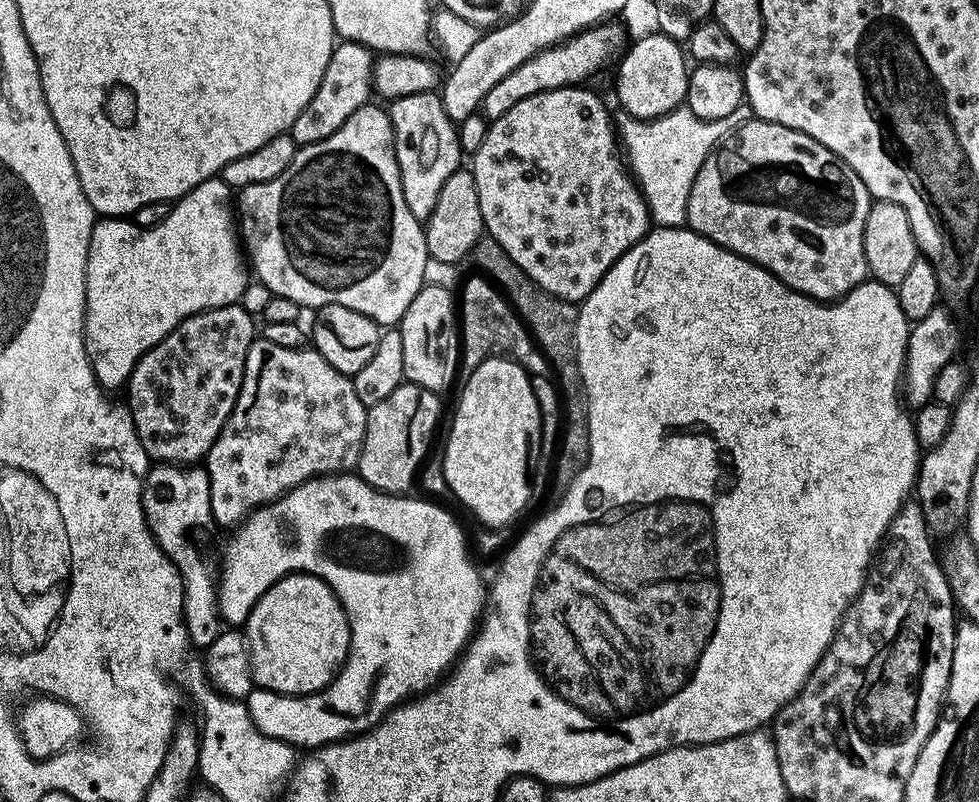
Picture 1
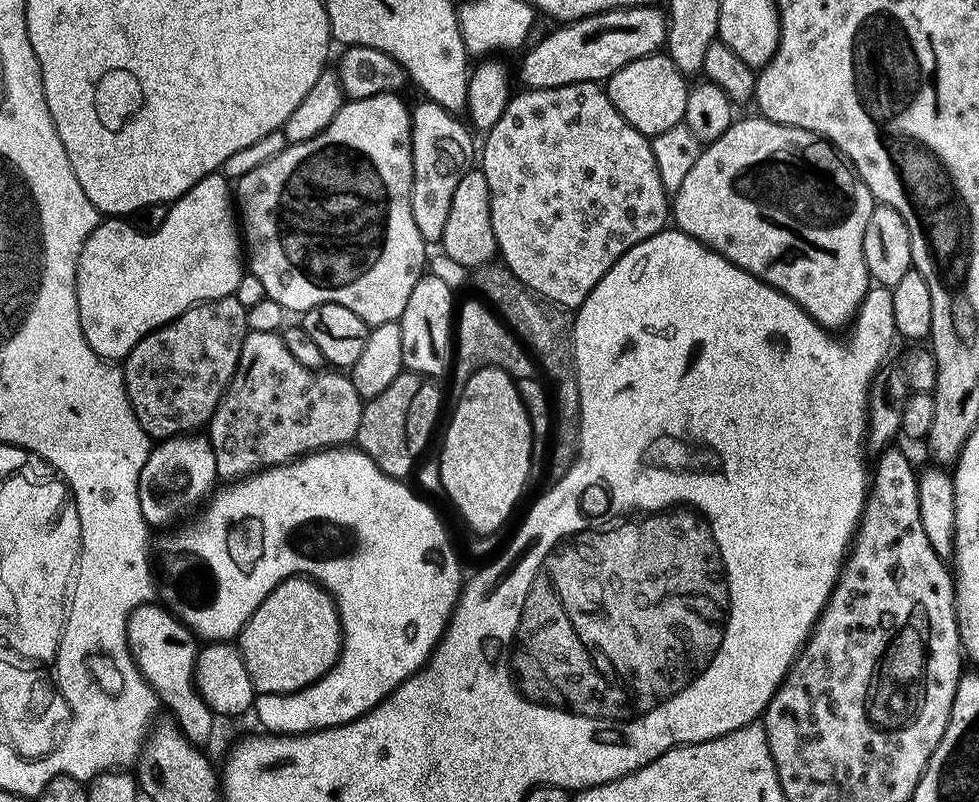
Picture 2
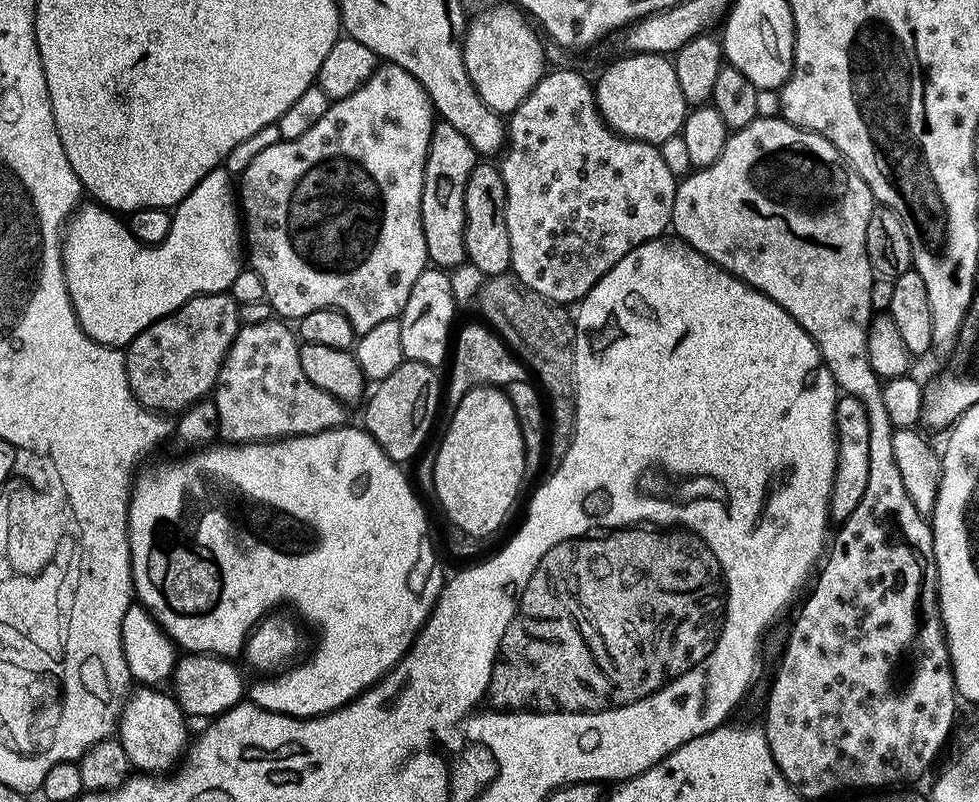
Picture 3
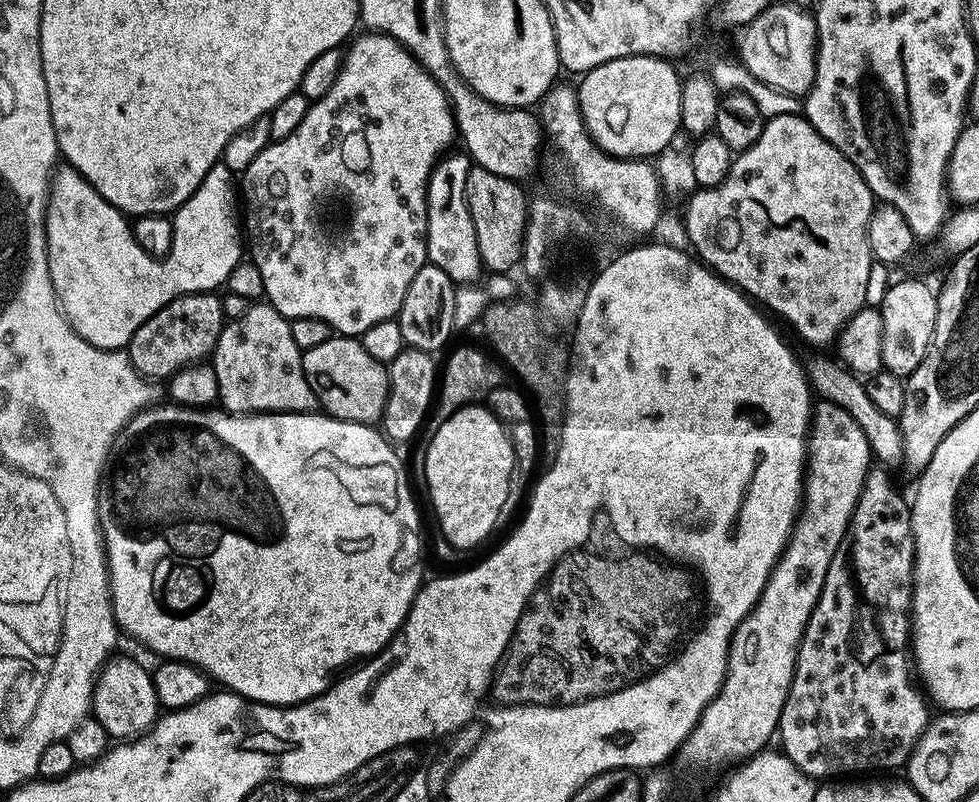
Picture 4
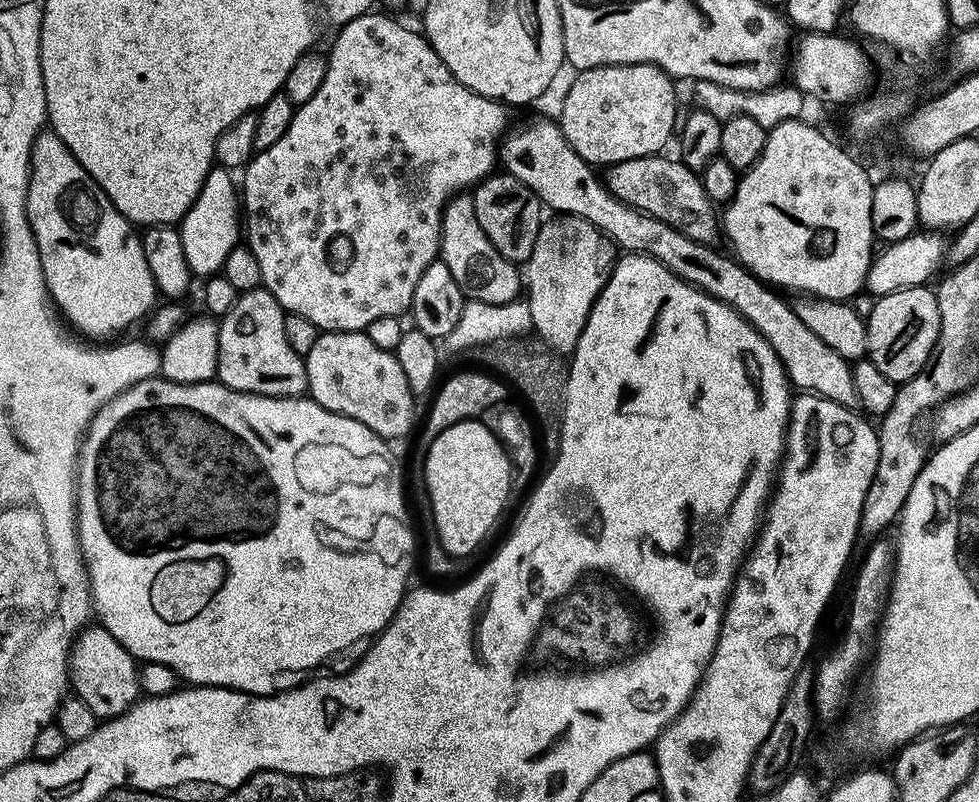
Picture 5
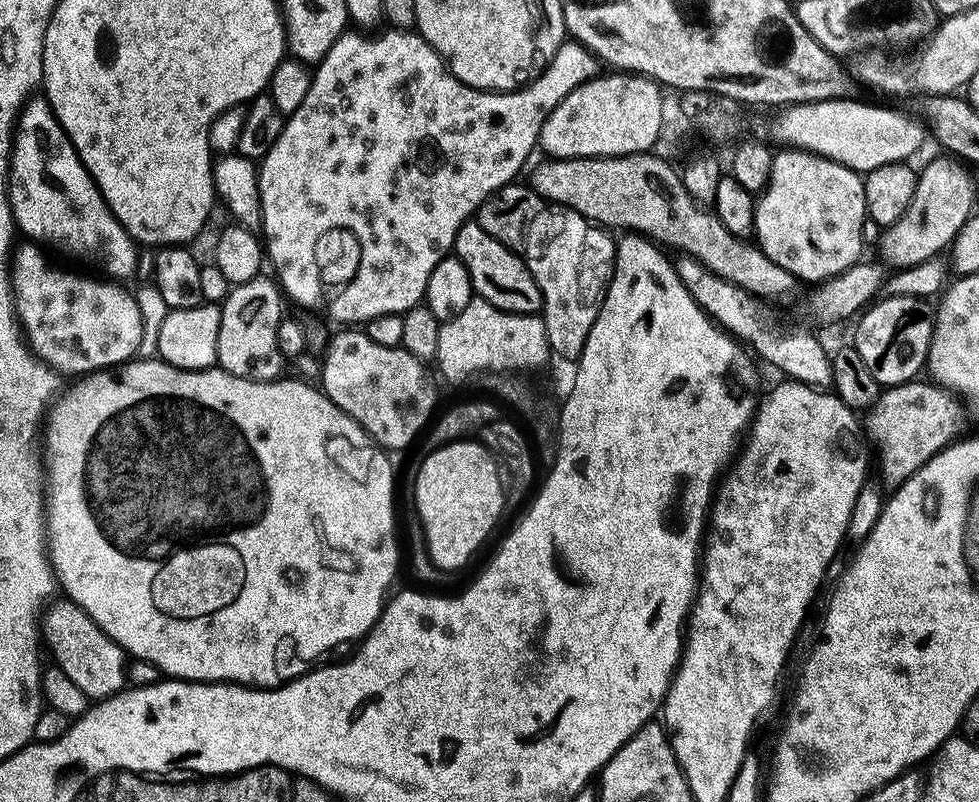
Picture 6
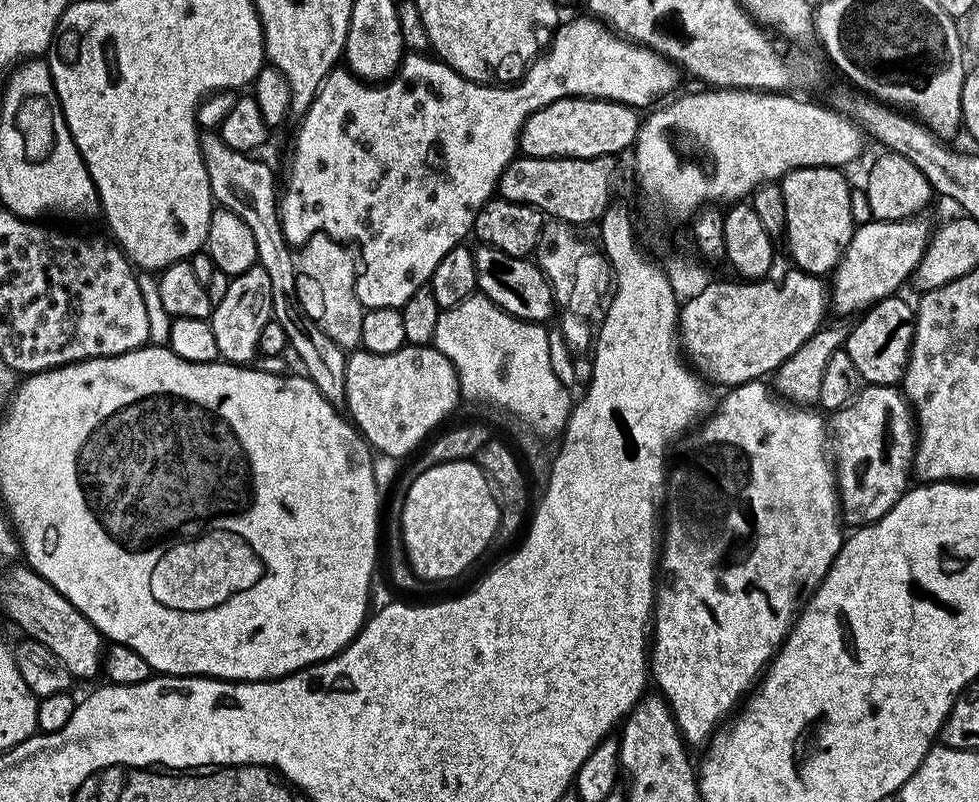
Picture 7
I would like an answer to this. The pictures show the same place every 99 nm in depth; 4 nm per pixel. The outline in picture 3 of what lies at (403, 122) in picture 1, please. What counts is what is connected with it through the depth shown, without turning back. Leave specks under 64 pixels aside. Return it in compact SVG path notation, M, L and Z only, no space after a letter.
M440 122L433 127L422 182L420 231L426 242L429 261L441 270L451 270L465 263L464 191L470 170L477 162L477 152L466 138L462 138L462 134L458 134L458 130L454 130L454 126Z

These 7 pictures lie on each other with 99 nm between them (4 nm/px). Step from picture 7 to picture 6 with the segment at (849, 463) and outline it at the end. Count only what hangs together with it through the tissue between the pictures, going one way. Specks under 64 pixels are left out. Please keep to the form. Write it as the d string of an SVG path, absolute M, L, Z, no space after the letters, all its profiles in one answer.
M923 379L909 380L907 384L885 387L867 413L866 436L876 443L880 455L880 476L891 486L909 480L927 460L957 439L960 428L960 404L953 393L935 383L923 384Z

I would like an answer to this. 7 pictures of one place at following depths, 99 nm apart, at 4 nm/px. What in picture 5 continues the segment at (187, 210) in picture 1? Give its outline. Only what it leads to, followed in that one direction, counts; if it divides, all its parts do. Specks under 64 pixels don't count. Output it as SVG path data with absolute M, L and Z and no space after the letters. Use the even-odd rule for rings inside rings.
M41 130L32 147L26 214L38 246L38 258L42 262L49 297L59 313L61 310L78 331L88 336L112 336L130 327L135 320L143 321L153 311L158 293L150 266L146 266L144 245L137 229L112 205L94 178L90 178L82 162L70 154L66 142L62 142L62 138L51 130ZM213 167L191 210L178 224L182 246L186 250L186 262L200 278L219 273L226 262L226 254L230 254L230 250L242 240L242 200L238 195L237 181L235 184L232 176L227 168Z

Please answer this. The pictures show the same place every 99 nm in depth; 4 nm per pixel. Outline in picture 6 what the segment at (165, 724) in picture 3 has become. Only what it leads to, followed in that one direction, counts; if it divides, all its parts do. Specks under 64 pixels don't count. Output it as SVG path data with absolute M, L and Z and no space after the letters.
M60 598L57 604L49 603L42 612L42 640L52 651L55 667L62 670L62 674L66 674L74 682L74 686L78 686L78 690L82 690L82 694L86 694L89 701L99 702L108 700L111 696L117 696L123 692L126 687L126 653L120 645L115 644L104 631L98 627L88 615L83 612L80 607L72 603L67 598Z

